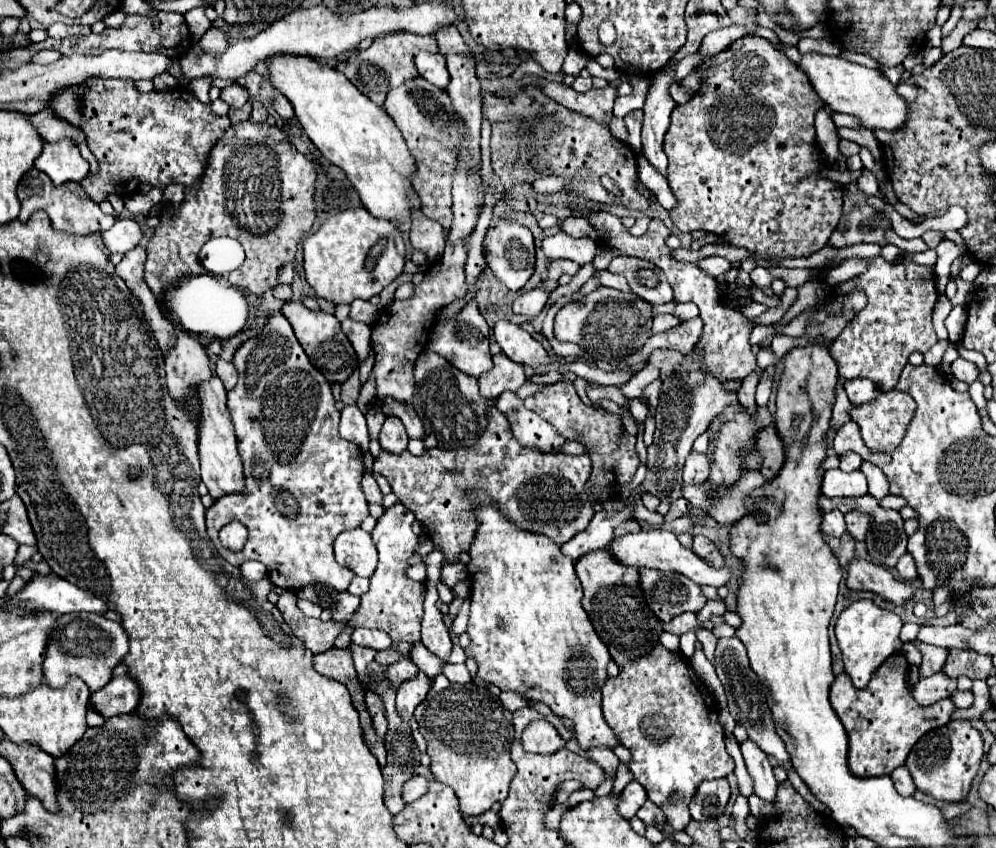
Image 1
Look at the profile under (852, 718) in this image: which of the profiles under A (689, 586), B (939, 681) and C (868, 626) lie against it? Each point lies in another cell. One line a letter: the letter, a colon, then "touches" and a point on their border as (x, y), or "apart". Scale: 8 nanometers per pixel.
A: apart
B: touches (929, 705)
C: touches (871, 675)

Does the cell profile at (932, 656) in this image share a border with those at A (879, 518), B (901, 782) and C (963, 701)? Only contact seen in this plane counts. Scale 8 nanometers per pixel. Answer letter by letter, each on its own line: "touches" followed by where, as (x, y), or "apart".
A: apart
B: apart
C: apart

